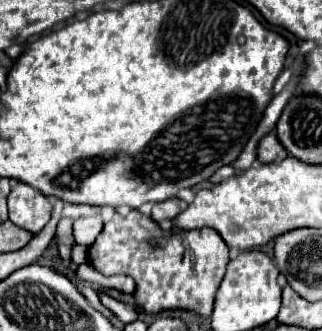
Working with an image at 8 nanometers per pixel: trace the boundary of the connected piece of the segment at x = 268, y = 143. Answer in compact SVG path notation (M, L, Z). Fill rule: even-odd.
M269 133L261 139L259 143L259 161L263 163L273 163L273 161L283 161L289 153L285 151L285 147L277 141L275 133Z

